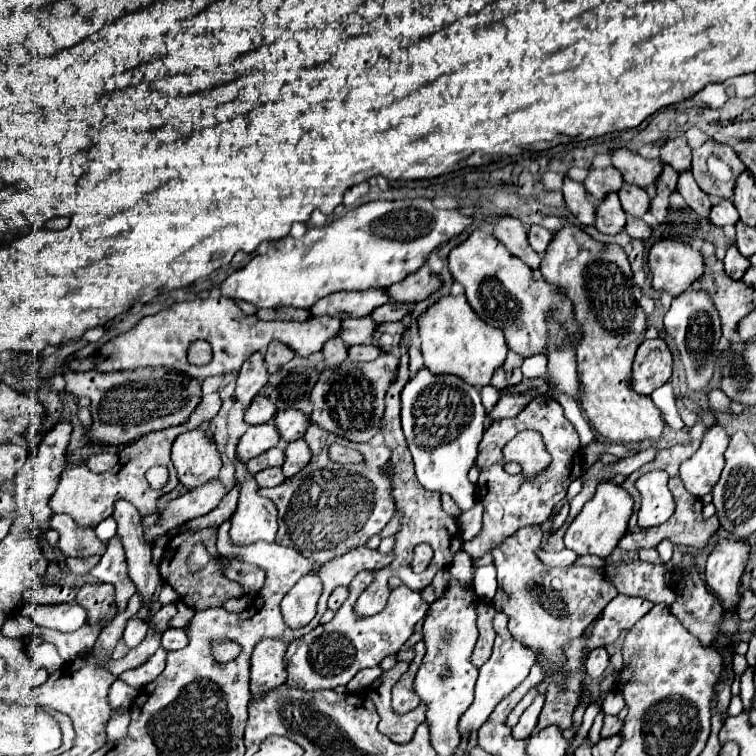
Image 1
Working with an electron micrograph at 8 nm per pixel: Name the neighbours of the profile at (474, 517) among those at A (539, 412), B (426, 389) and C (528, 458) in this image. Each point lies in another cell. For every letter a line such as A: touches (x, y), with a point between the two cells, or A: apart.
A: touches (481, 521)
B: touches (471, 508)
C: apart

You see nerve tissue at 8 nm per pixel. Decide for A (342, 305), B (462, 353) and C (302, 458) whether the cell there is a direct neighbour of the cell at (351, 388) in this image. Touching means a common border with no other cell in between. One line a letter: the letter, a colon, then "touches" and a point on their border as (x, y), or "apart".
A: apart
B: apart
C: apart

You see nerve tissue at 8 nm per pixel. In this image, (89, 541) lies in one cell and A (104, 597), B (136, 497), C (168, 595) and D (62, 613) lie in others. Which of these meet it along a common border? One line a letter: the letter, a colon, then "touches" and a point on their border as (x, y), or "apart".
A: apart
B: touches (74, 519)
C: apart
D: apart

